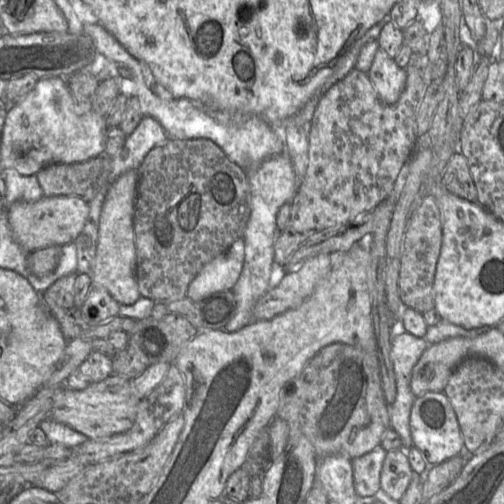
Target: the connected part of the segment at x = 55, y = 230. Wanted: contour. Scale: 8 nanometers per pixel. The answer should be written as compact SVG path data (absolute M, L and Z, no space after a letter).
M43 196L37 202L14 202L8 212L8 221L15 241L29 254L48 246L74 242L82 232L90 207L83 197L78 196Z

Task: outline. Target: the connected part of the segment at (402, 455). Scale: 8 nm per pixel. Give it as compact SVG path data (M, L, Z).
M405 450L388 451L380 475L380 494L386 495L393 501L400 502L413 476L414 472Z

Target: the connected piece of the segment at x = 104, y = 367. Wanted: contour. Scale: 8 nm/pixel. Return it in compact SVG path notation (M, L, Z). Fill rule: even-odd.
M92 352L67 378L65 386L72 390L83 390L113 374L112 358L103 353Z

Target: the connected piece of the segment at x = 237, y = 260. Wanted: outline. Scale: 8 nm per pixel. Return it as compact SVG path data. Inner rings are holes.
M236 240L221 256L204 266L189 284L187 297L200 301L210 295L231 290L238 281L245 259L245 242Z

